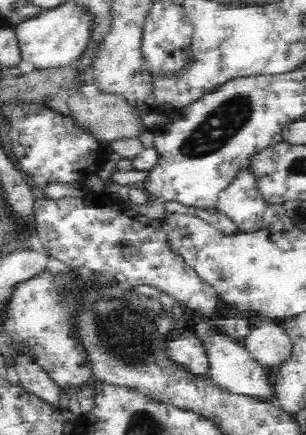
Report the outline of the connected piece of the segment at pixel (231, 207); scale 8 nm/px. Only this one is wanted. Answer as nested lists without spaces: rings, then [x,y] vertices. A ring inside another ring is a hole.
[[[243,168],[231,182],[231,185],[219,195],[216,208],[228,218],[231,218],[237,224],[240,232],[251,233],[263,228],[262,215],[267,202],[257,190],[253,175],[250,174],[248,169]]]

